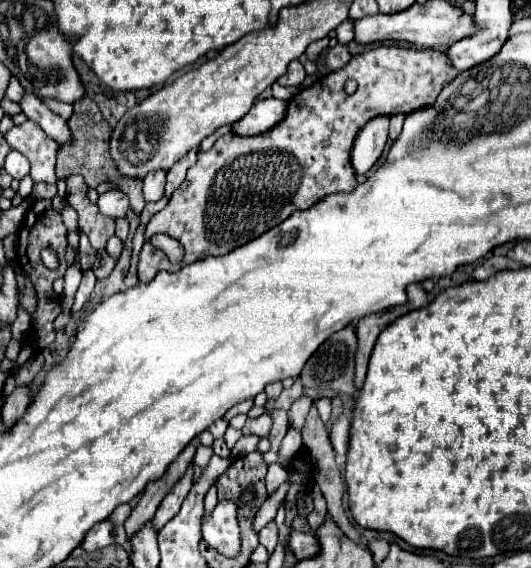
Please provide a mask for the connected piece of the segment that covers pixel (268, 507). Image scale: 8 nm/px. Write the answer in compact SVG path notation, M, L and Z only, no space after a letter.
M284 482L284 484L282 484L272 496L268 496L268 500L260 506L260 510L258 510L258 514L256 514L256 520L254 520L254 530L256 530L256 532L262 530L262 528L276 516L276 510L278 510L280 502L284 500L288 488L290 488L290 482Z

